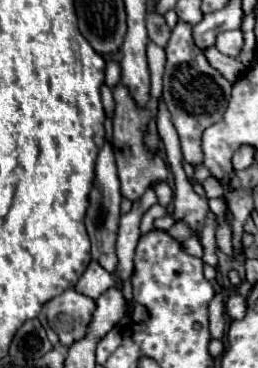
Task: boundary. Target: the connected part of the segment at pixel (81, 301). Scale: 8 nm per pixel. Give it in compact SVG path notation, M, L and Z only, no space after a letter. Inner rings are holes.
M65 290L61 296L55 296L45 306L49 326L57 332L59 342L63 346L71 346L73 342L81 340L87 334L87 326L91 324L93 312L95 312L95 300L75 290Z

